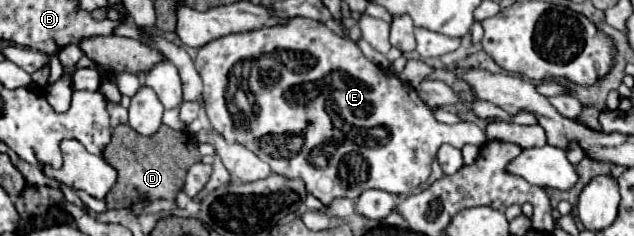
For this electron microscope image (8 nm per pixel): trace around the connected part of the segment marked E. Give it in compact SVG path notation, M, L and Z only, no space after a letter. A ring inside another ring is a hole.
M295 19L285 27L267 27L267 29L259 29L259 31L221 37L221 39L217 39L217 41L213 41L213 43L199 49L199 53L195 57L195 67L197 67L197 71L203 79L203 101L205 101L205 111L207 111L207 117L211 121L211 127L225 141L241 143L243 147L253 151L257 157L261 157L265 163L269 163L275 173L279 173L283 177L303 179L305 185L307 185L307 191L311 195L315 195L317 199L321 199L325 205L331 203L331 199L335 199L335 197L357 199L367 189L383 189L383 191L393 193L393 195L409 193L411 189L415 189L415 187L419 187L421 183L427 181L427 177L431 173L431 163L435 159L435 153L437 153L439 145L453 143L457 149L461 149L465 143L481 147L487 141L485 133L475 123L457 123L457 125L439 123L433 115L433 109L419 97L419 93L411 85L403 85L387 69L381 69L381 67L373 65L369 59L363 57L363 53L359 51L359 47L353 41L347 41L347 39L335 35L331 29L327 29L323 23L317 23L317 21ZM239 61L249 61L251 69L233 69L235 63L239 63Z

